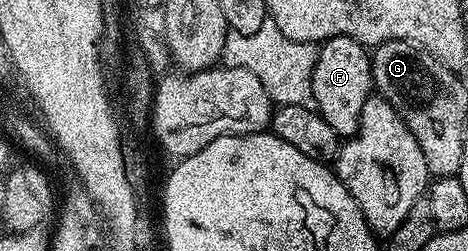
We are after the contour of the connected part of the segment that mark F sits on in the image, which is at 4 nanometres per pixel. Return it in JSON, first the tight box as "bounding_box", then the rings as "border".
{"bounding_box":[311,36,373,139],"border":[[[333,36],[319,46],[317,64],[313,68],[313,76],[311,77],[313,100],[315,101],[314,109],[319,111],[325,124],[329,124],[329,128],[333,128],[333,132],[339,134],[340,139],[351,138],[357,132],[361,120],[361,110],[365,108],[365,100],[373,93],[371,60],[372,55],[369,53],[368,47],[349,36]]]}

